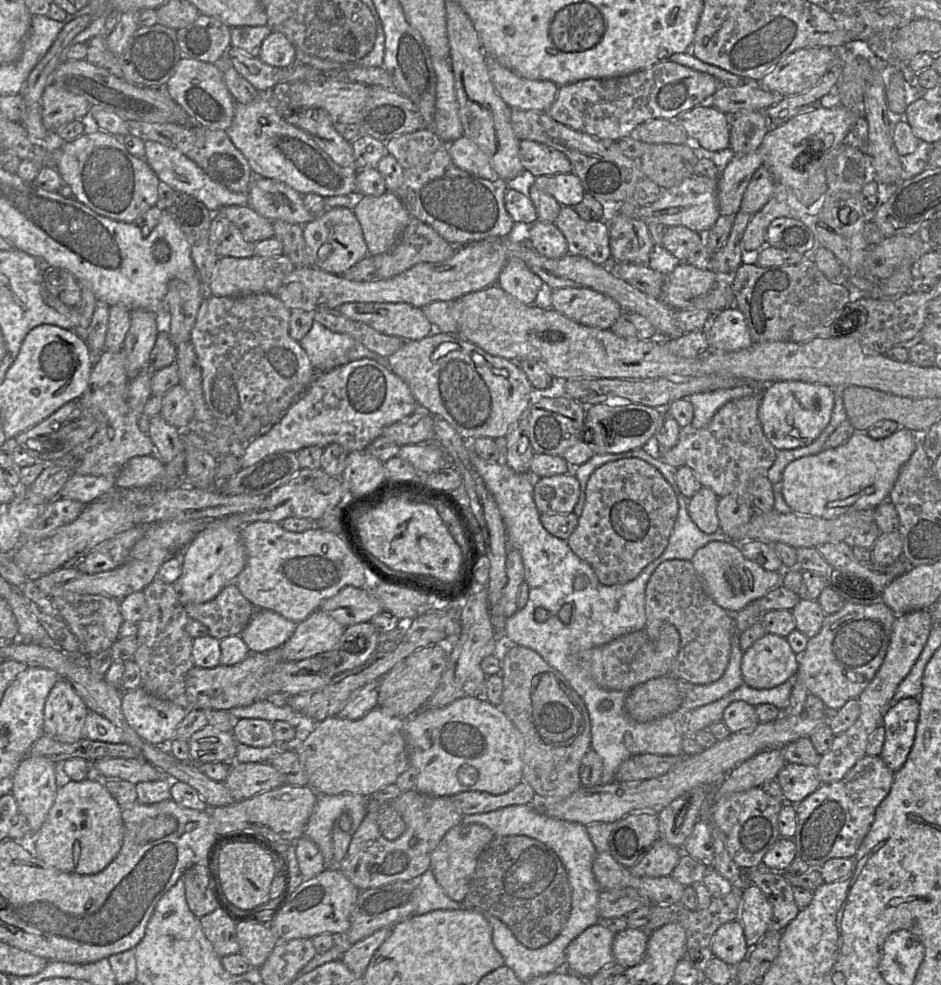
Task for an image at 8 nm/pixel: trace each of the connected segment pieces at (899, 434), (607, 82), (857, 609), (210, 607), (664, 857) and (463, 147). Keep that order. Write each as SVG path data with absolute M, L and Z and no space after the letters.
M900 427L892 435L879 440L872 439L870 436L867 435L866 432L855 431L854 434L846 442L844 442L842 445L836 448L832 449L824 448L818 454L804 456L789 463L783 471L782 480L780 483L780 491L783 495L785 502L788 504L791 510L801 515L812 515L824 519L833 519L853 511L874 509L876 506L878 506L879 504L888 499L889 494L899 476L899 472L902 466L910 459L914 450L915 450L915 434L903 427Z
M667 59L625 76L585 79L560 86L546 114L575 131L601 140L619 141L644 122L675 119L680 113L709 102L720 86L714 76Z
M840 592L840 593L844 597L844 600L845 600L843 607L834 614L825 615L820 631L815 636L808 639L805 650L799 656L798 669L794 677L804 684L808 693L819 697L823 701L829 713L836 712L850 699L857 699L858 696L867 687L869 682L873 679L873 677L877 673L878 669L880 668L885 658L886 651L887 651L890 638L891 638L893 623L896 617L893 611L891 611L891 609L880 600L875 600L869 604L860 604L860 603L853 602L851 598L848 595L845 595L843 592Z
M234 582L208 602L184 604L183 607L190 619L204 624L208 635L218 640L240 635L256 611Z
M659 838L649 852L629 872L635 877L661 877L670 875L679 862L682 849Z
M462 135L447 146L453 163L461 170L492 182L499 179L488 155L474 141Z

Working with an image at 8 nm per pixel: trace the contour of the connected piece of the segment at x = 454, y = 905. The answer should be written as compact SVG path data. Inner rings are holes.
M430 869L418 877L418 882L420 886L420 900L413 913L415 915L423 915L439 909L458 910L471 908L466 902L457 902L449 898L437 883Z

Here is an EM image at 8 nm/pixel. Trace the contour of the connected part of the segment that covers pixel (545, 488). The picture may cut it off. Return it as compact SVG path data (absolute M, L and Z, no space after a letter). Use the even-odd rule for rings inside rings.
M573 474L537 478L533 498L540 513L569 514L580 495L580 483Z

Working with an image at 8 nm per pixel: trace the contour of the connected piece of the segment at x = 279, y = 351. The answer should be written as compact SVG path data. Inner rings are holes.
M269 293L237 297L207 295L201 302L190 340L202 372L204 399L217 424L248 424L253 417L261 416L274 425L313 382L318 372L300 343L289 334L290 314L291 310Z

